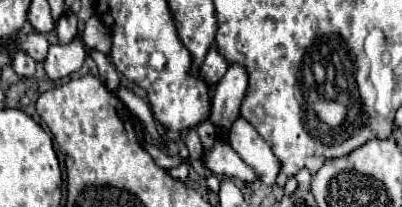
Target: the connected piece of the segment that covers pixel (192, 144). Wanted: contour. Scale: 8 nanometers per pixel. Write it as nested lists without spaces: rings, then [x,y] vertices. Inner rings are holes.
[[[191,128],[191,130],[187,130],[187,134],[185,134],[183,142],[185,142],[187,150],[189,150],[191,160],[197,160],[197,158],[203,154],[203,144],[201,144],[201,140],[199,140],[197,130],[193,130],[193,128]]]

